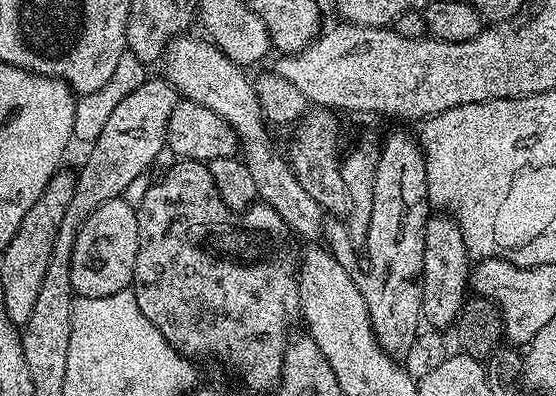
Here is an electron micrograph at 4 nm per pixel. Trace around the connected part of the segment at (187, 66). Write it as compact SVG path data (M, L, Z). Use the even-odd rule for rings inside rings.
M191 33L180 35L167 46L161 66L167 82L175 86L184 100L205 105L205 109L213 109L213 113L217 113L234 129L235 136L239 138L241 158L249 165L253 181L257 181L259 199L267 202L279 214L276 216L286 223L300 240L318 240L315 238L323 231L325 210L313 197L305 193L305 188L298 183L290 162L275 152L271 135L267 132L268 124L257 101L254 82L250 78L247 80L248 72L223 55L214 43L203 37L194 39Z

